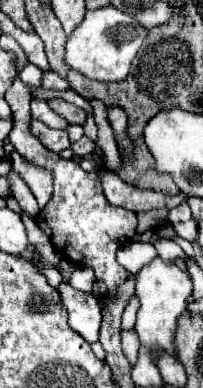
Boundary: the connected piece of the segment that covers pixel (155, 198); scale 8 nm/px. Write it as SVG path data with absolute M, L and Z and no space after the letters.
M109 170L99 172L99 178L101 178L101 186L103 186L107 200L111 204L127 208L131 212L145 212L145 210L155 210L155 208L173 210L175 206L179 206L187 198L185 194L163 196L159 192L153 192L153 190L139 190L135 186L125 184L121 178L117 178Z

